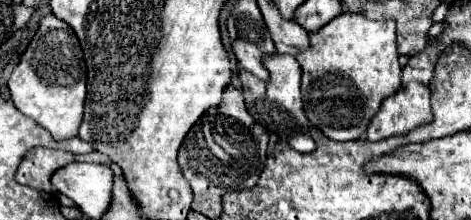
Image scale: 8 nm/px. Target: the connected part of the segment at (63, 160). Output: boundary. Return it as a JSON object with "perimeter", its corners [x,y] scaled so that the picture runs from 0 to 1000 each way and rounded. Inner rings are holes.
{"perimeter":[[[72,668],[51,705],[51,723],[34,777],[34,823],[42,841],[59,841],[81,868],[119,877],[119,859],[106,832],[106,805],[119,768],[127,768],[153,732],[157,732],[157,705],[144,686]]]}

